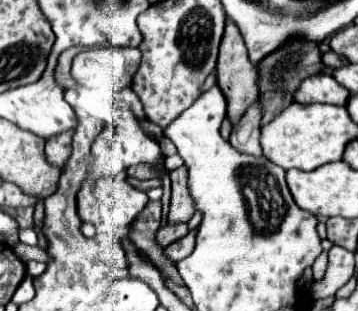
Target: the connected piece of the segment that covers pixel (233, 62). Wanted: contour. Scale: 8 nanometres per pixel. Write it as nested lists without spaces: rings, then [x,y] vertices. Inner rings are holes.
[[[226,20],[226,30],[224,30],[224,38],[222,38],[222,46],[220,46],[220,56],[218,56],[218,86],[222,88],[222,94],[226,98],[226,116],[232,124],[236,124],[246,110],[250,108],[250,104],[254,104],[254,100],[258,98],[258,88],[256,88],[256,66],[250,62],[248,58],[248,50],[242,42],[240,30],[232,26],[232,22]]]

